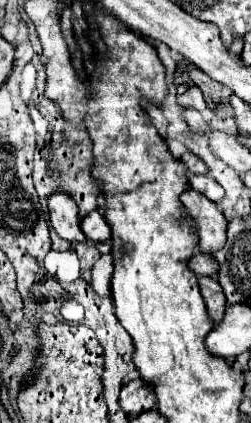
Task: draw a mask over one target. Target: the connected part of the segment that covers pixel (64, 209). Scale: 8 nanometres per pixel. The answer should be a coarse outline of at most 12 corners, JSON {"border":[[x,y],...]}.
{"border":[[66,192],[48,200],[50,224],[68,242],[84,242],[78,206]]}

